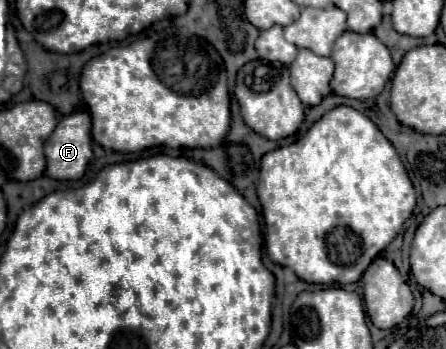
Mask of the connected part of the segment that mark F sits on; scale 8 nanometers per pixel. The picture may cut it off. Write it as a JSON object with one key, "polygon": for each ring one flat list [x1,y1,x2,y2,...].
{"polygon":[[73,112,63,116,45,142,47,176,55,180,79,180,91,160,91,116]]}

